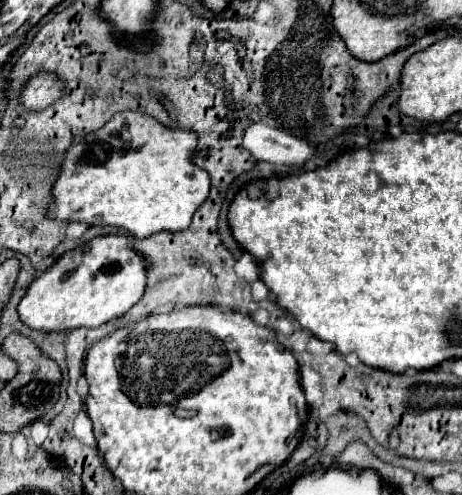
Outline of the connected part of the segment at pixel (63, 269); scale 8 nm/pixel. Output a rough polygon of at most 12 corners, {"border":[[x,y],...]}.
{"border":[[96,237],[18,305],[36,331],[96,329],[146,287],[126,237]]}

